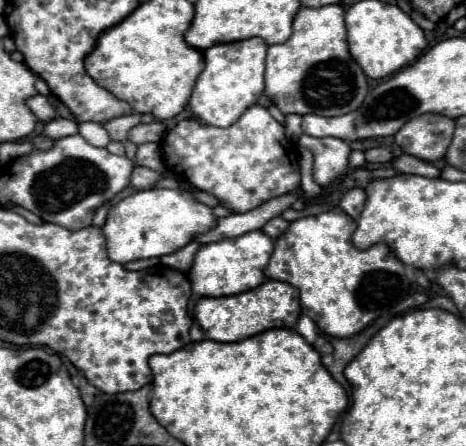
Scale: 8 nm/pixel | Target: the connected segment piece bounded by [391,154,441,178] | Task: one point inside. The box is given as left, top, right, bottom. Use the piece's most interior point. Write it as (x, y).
(405, 164)

